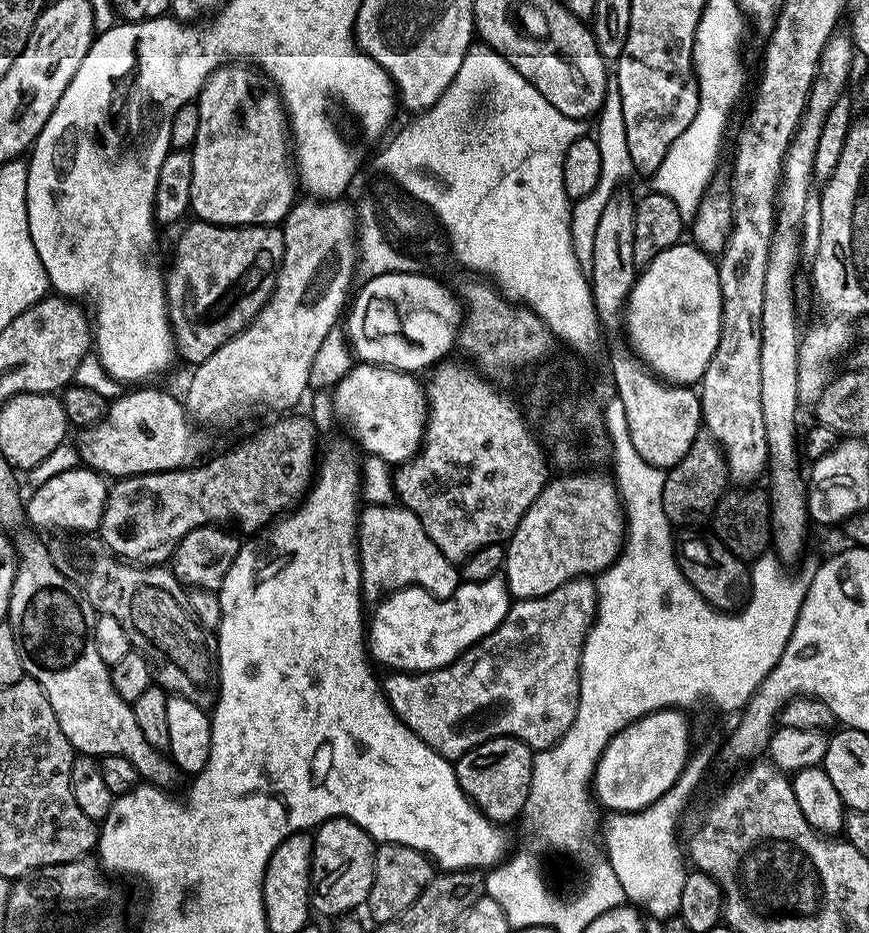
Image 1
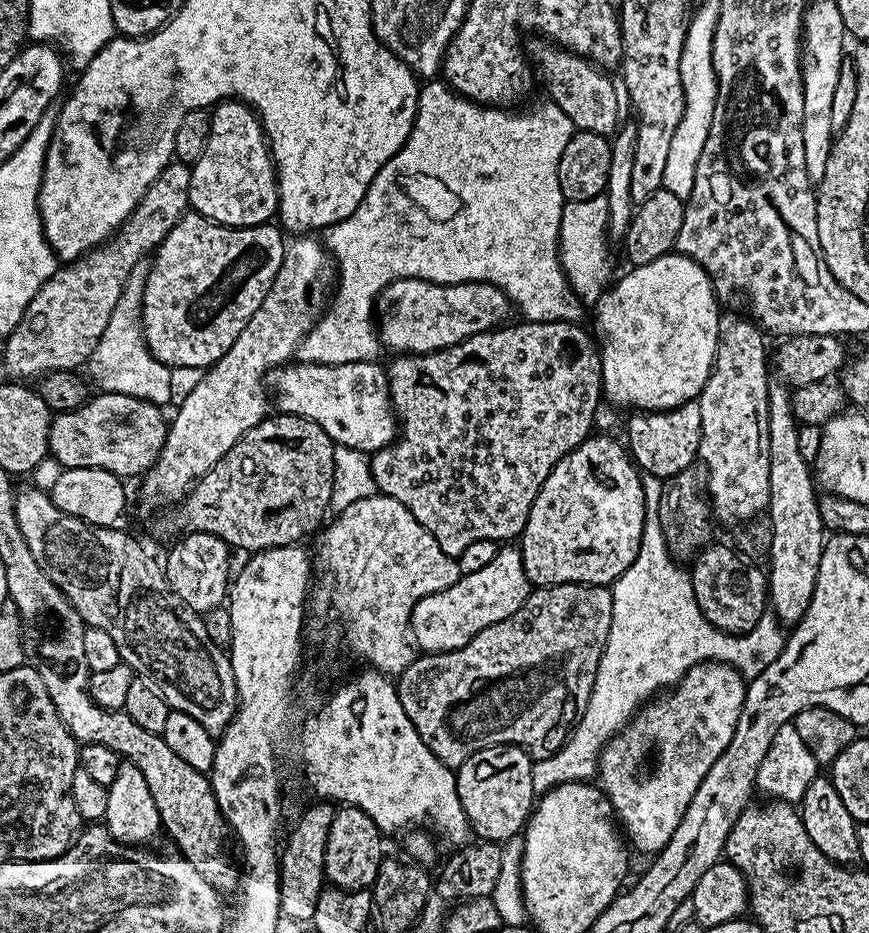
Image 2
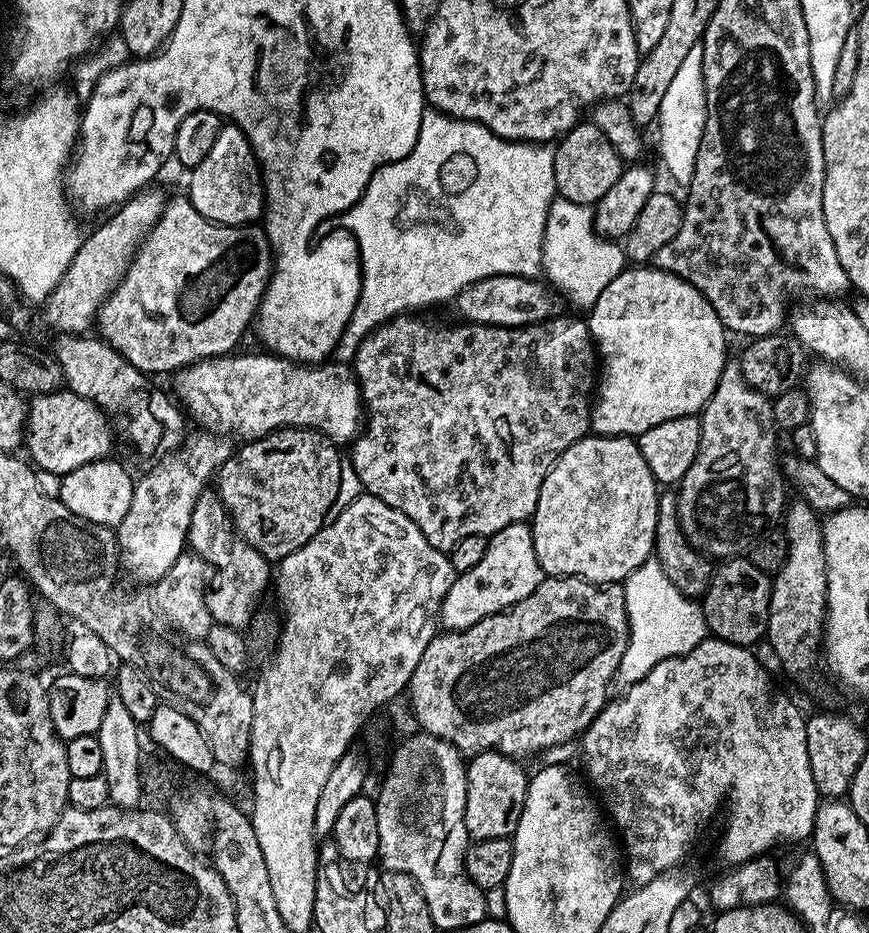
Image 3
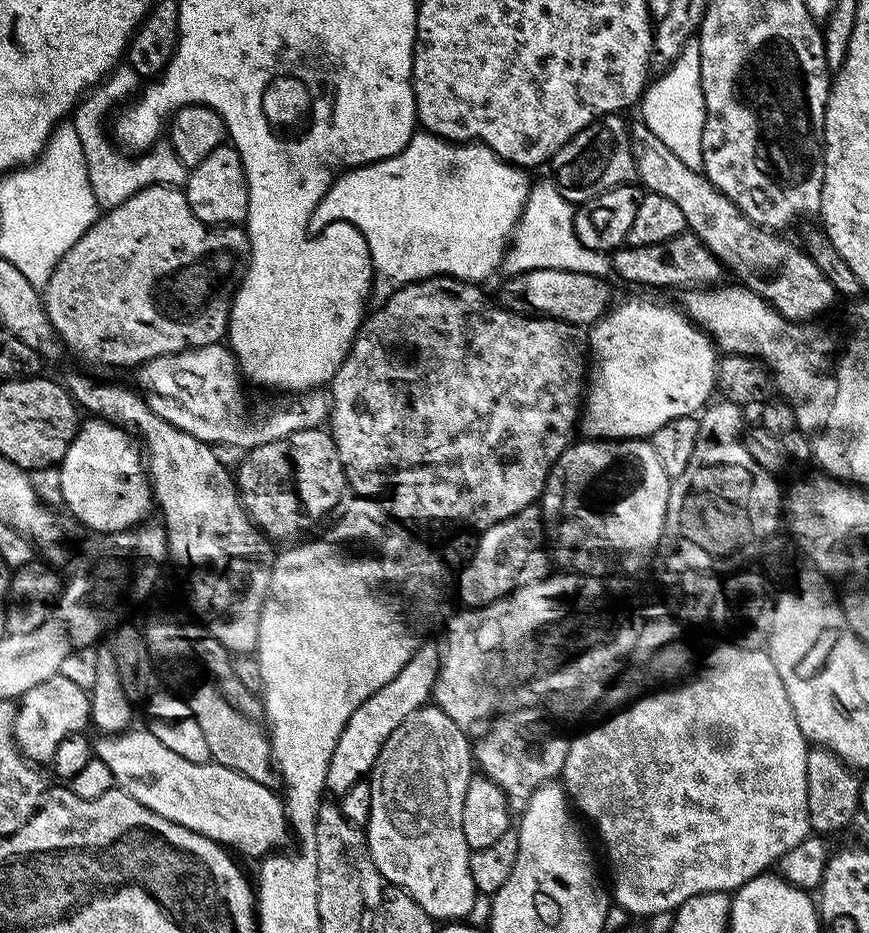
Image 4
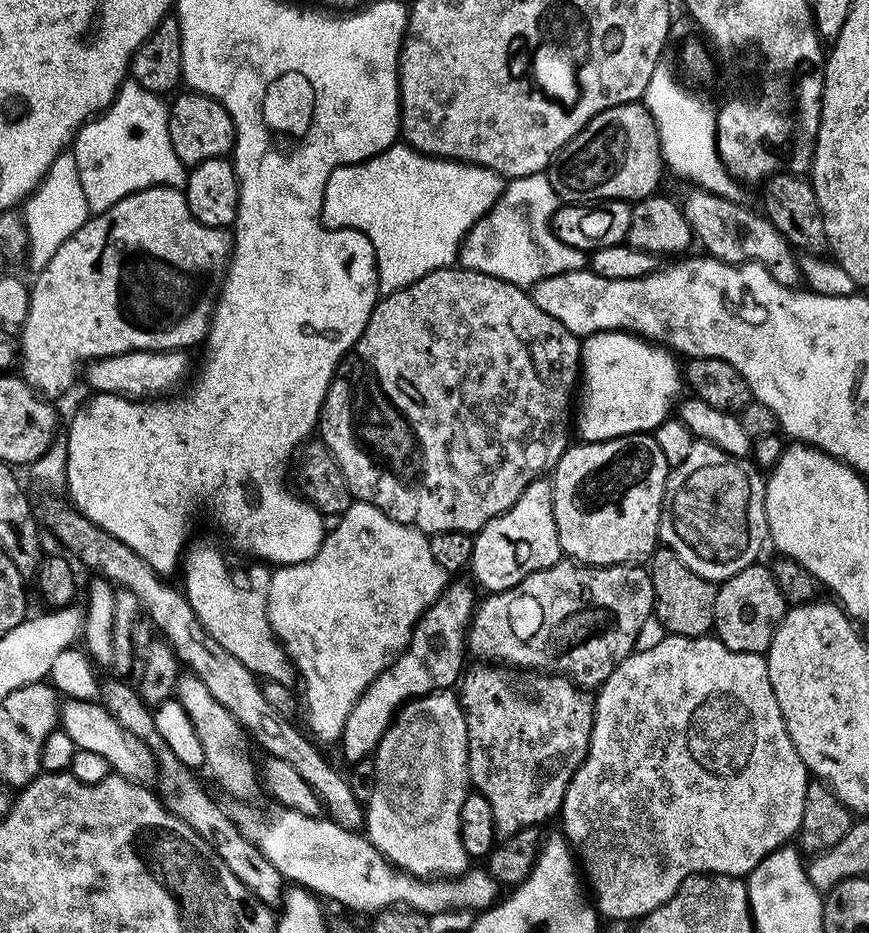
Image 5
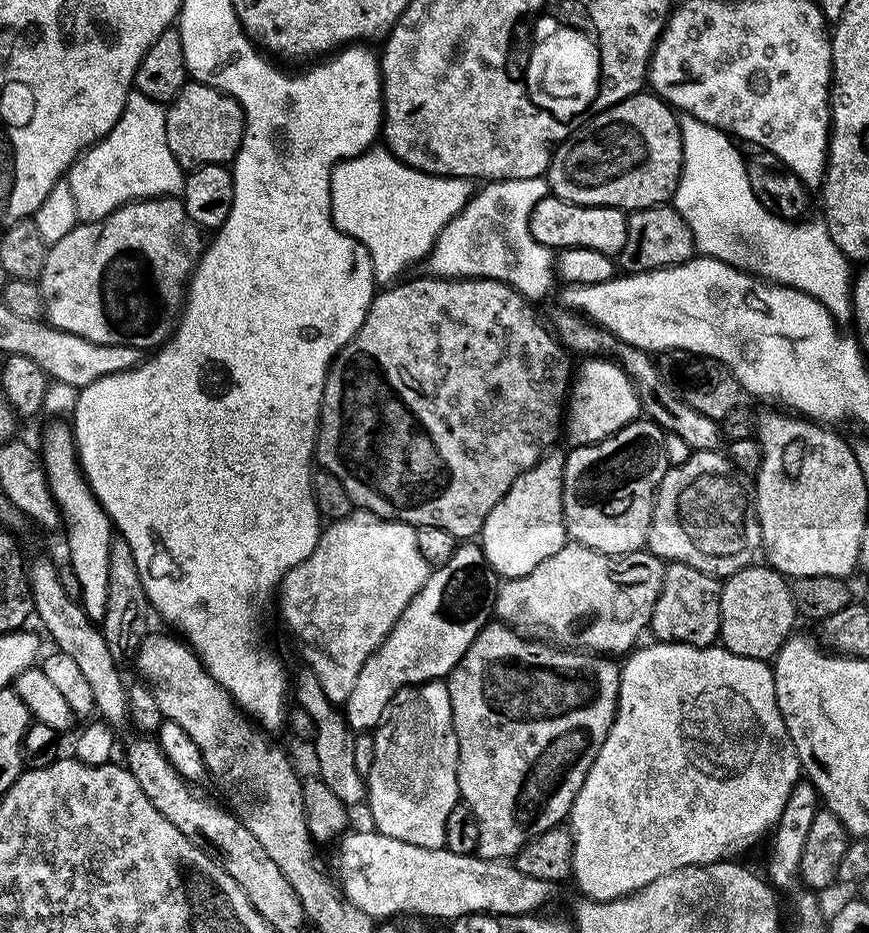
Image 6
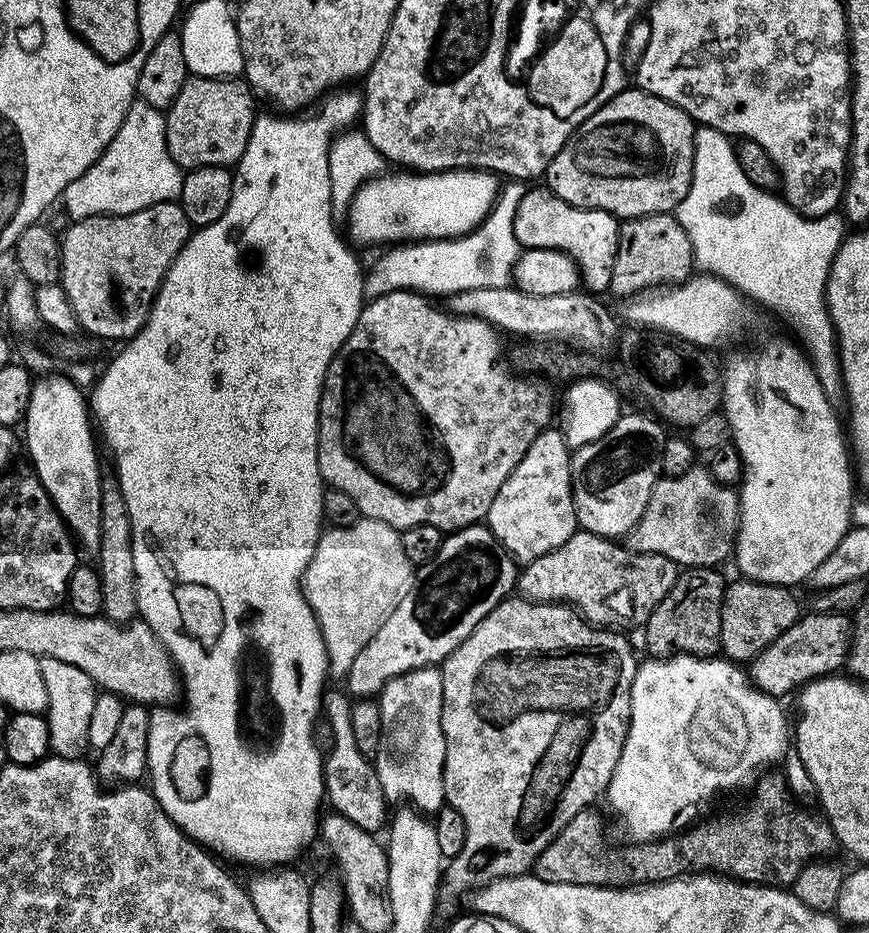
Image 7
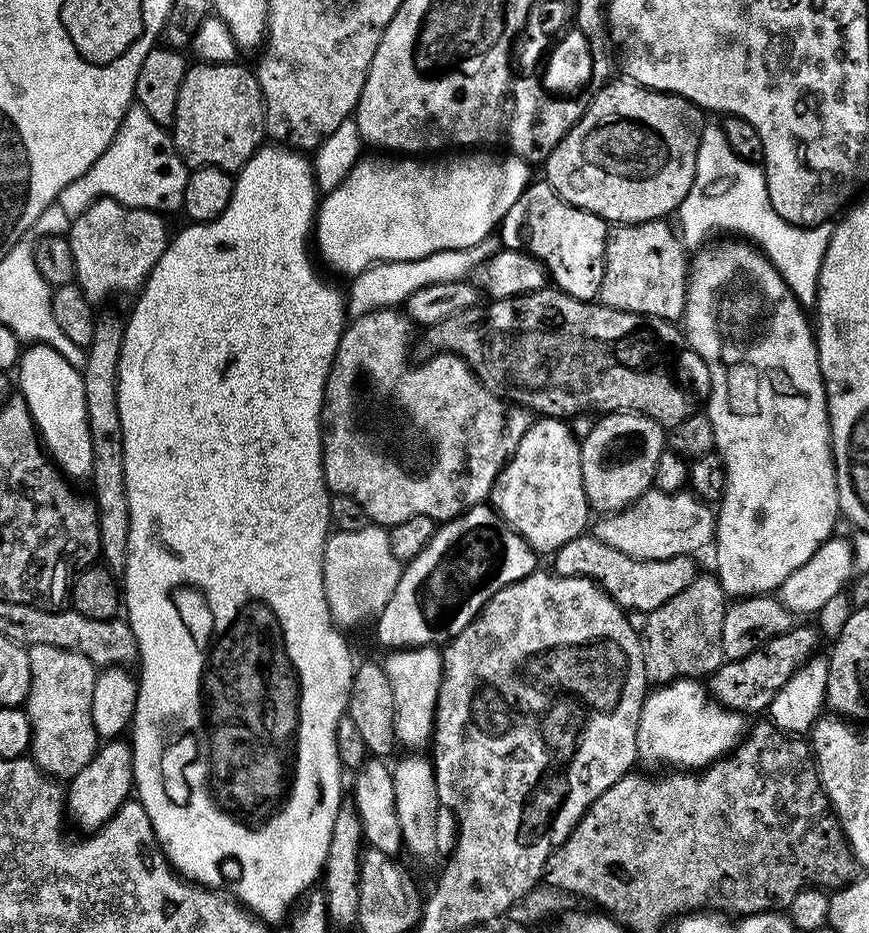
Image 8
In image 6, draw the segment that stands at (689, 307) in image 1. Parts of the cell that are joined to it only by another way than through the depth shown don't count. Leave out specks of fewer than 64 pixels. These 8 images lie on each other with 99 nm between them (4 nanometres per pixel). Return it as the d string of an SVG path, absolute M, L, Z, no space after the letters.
M588 358L583 361L584 365L577 367L574 372L574 379L570 384L570 395L566 401L566 440L568 436L569 445L579 446L581 444L596 444L600 440L605 440L607 436L612 436L620 428L625 428L627 424L632 423L633 420L637 419L641 415L642 409L640 407L640 400L636 397L636 388L632 384L632 379L624 373L623 368L616 363L615 359L612 358Z

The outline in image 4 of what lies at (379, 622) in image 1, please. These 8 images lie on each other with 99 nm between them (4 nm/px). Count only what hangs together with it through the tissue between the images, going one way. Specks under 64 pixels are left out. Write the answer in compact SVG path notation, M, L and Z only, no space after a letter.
M539 507L527 508L494 526L483 529L479 533L479 538L474 558L470 558L468 565L458 572L461 605L481 608L483 604L509 596L515 588L521 588L535 580L543 580L549 575L546 525Z

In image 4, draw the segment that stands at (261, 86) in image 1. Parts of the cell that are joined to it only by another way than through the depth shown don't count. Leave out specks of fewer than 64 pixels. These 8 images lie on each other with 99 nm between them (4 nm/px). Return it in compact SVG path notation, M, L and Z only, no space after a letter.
M231 143L219 144L196 168L188 173L182 188L184 197L190 202L190 210L194 210L203 224L213 226L240 226L248 218L248 183L242 166L242 158Z

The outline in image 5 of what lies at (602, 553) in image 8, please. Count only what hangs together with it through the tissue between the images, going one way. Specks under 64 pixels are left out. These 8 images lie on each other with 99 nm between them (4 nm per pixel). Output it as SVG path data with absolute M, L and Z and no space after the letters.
M564 558L561 559L559 564L550 566L546 570L538 570L534 574L530 574L525 580L518 582L518 586L485 595L483 599L477 603L476 611L472 613L472 622L469 624L466 633L467 651L471 653L471 655L473 652L473 654L476 655L475 659L480 662L491 662L497 666L515 666L521 670L543 670L549 674L567 676L569 680L573 680L574 683L579 684L581 688L589 690L599 689L600 685L604 683L604 680L610 678L612 671L637 647L636 639L639 638L640 631L644 628L644 623L646 623L647 620L651 621L653 619L654 582L652 581L652 573L647 567L640 567L644 566L641 566L639 563L589 566Z

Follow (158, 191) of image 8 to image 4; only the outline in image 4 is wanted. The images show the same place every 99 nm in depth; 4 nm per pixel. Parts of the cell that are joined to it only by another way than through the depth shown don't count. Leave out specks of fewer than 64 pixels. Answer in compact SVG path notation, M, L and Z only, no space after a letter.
M131 70L120 71L109 72L95 88L89 88L70 116L70 122L74 130L78 130L78 138L82 140L82 154L86 156L90 190L94 190L96 203L104 210L126 202L126 198L155 184L183 185L189 173L189 169L174 154L171 143L157 142L139 154L129 154L114 143L108 129L110 117L114 110L131 101L142 88L140 75Z

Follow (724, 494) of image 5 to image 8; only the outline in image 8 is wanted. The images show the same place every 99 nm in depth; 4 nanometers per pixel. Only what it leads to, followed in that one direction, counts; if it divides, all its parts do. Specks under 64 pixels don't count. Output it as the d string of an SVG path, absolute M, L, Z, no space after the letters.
M651 487L643 492L629 508L609 512L594 524L594 535L606 546L630 554L639 560L665 560L685 554L697 554L713 543L716 535L716 517L707 503L693 496L691 491L664 492Z

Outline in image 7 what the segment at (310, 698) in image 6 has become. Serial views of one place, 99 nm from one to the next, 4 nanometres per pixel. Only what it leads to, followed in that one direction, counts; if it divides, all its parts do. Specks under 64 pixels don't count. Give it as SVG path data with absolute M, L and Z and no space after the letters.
M328 690L322 697L322 716L333 731L332 745L324 756L324 795L327 803L332 803L331 811L335 815L350 818L354 826L376 834L380 827L380 831L385 827L390 805L382 794L373 761L358 750L358 741L354 739L354 726L350 723L353 701L340 692Z

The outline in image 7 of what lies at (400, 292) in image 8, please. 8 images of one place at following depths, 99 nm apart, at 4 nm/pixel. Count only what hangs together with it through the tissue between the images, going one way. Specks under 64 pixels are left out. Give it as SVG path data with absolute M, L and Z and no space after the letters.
M508 182L497 195L488 217L473 232L464 236L453 236L451 240L421 240L404 242L389 247L372 265L367 265L364 273L364 299L382 298L382 294L394 294L398 290L421 292L429 298L447 298L462 290L482 290L483 288L506 288L513 283L516 263L522 253L518 238L514 234L514 216L518 214L518 204L522 202L526 188L520 182Z

